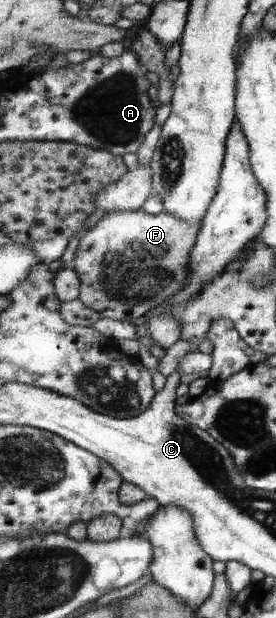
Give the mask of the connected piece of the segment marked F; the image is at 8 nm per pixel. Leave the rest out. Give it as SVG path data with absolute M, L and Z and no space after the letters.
M142 209L136 211L112 211L104 213L102 218L94 219L94 225L80 235L76 257L70 261L70 267L80 279L78 299L90 309L98 311L102 318L118 321L141 320L141 317L156 304L164 302L168 296L186 282L188 260L198 238L201 222L188 223L176 215L148 213Z

